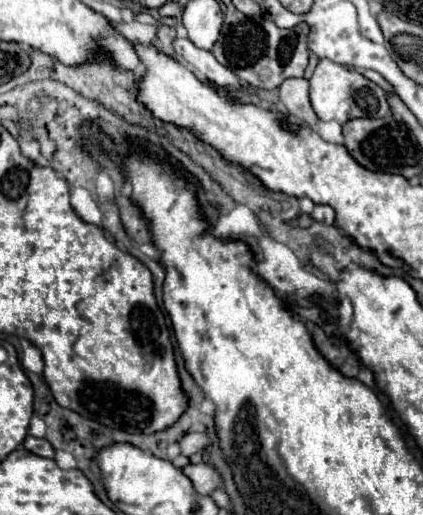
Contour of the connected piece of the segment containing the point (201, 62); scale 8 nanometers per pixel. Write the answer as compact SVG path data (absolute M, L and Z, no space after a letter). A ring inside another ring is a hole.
M176 37L174 43L174 55L182 57L194 71L198 71L202 77L206 77L210 83L218 87L230 87L230 89L240 89L238 77L224 65L218 63L218 59L200 47L196 47L188 37Z

